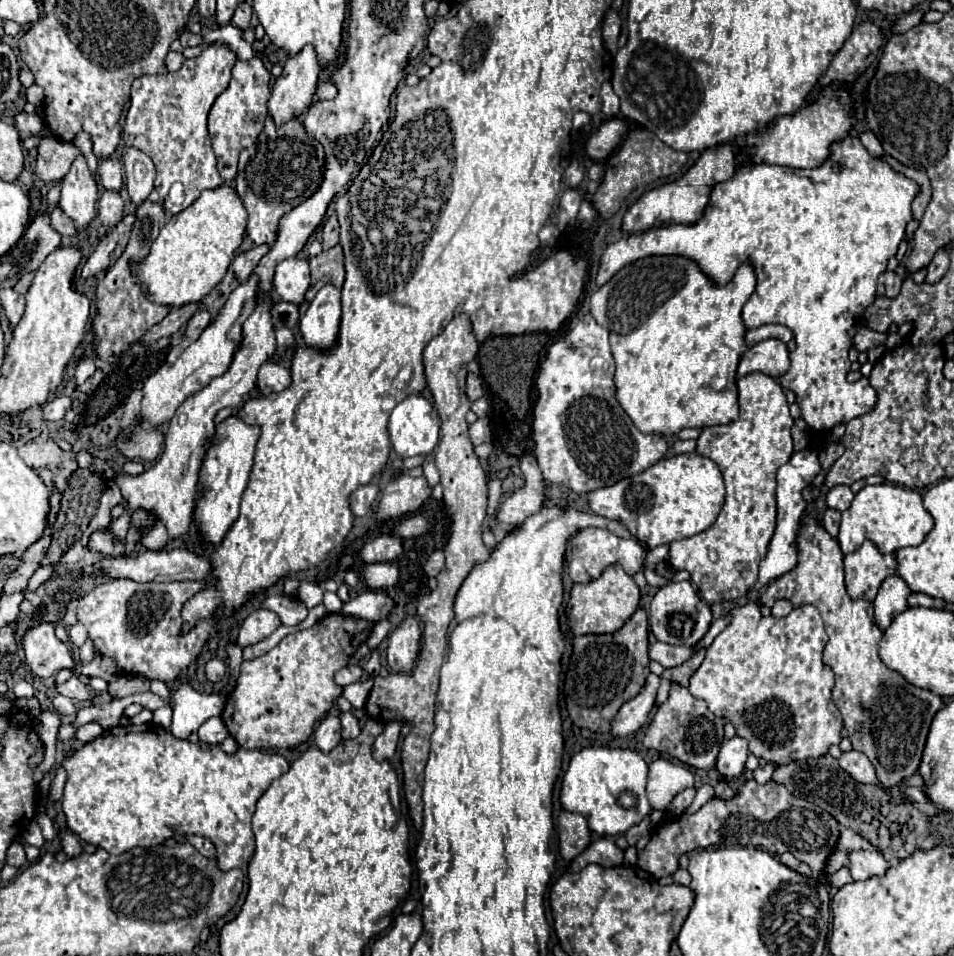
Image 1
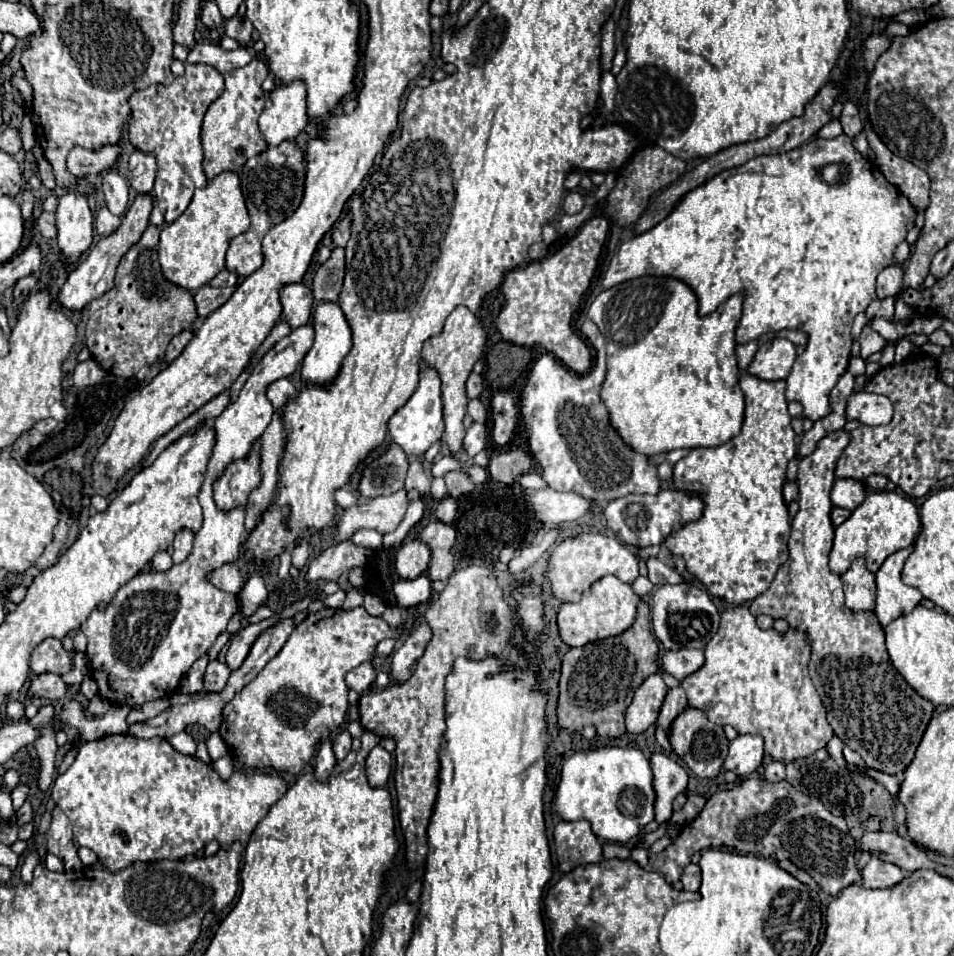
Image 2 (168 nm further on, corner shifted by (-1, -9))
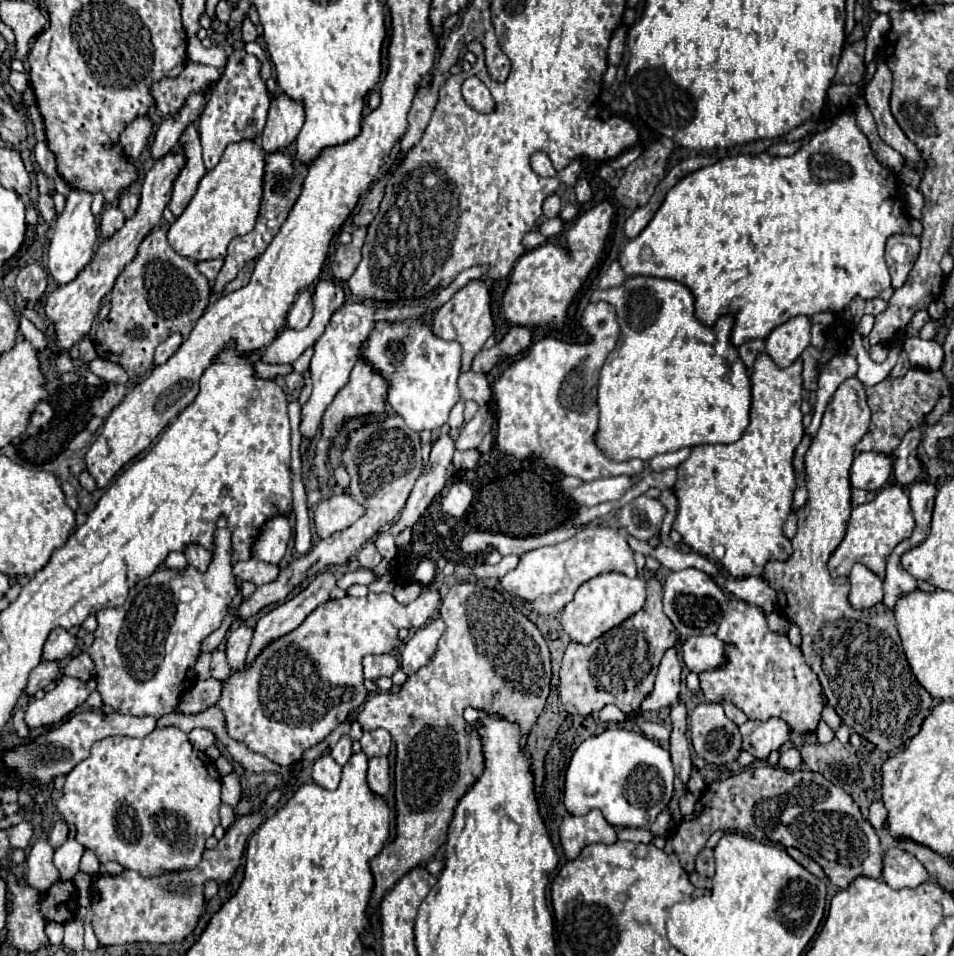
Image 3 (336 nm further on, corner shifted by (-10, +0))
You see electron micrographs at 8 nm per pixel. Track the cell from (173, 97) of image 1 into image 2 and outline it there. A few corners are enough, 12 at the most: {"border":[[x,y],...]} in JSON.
{"border":[[211,65],[135,91],[131,143],[157,157],[173,223],[207,185],[201,123],[221,95]]}

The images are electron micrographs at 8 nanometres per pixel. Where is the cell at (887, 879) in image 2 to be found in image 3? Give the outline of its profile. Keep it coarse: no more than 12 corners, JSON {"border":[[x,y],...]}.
{"border":[[888,848],[882,880],[900,890],[928,880],[924,866],[906,850]]}

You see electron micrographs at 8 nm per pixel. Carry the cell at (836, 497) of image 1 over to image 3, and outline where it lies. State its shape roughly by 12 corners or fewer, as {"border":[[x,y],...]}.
{"border":[[860,452],[850,468],[852,488],[876,492],[886,484],[892,458]]}

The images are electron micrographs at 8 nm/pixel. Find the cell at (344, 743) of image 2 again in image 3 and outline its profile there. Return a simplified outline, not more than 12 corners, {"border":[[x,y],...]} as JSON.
{"border":[[342,736],[330,754],[340,766],[352,756],[350,736]]}

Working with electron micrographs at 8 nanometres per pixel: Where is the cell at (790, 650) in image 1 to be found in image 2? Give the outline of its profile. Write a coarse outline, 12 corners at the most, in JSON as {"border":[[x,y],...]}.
{"border":[[721,613],[681,681],[715,725],[789,763],[833,737],[805,633]]}

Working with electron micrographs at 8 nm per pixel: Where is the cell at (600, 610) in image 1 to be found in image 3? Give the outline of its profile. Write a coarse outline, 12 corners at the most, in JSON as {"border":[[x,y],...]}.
{"border":[[644,578],[584,582],[562,610],[564,632],[590,644],[642,610]]}

